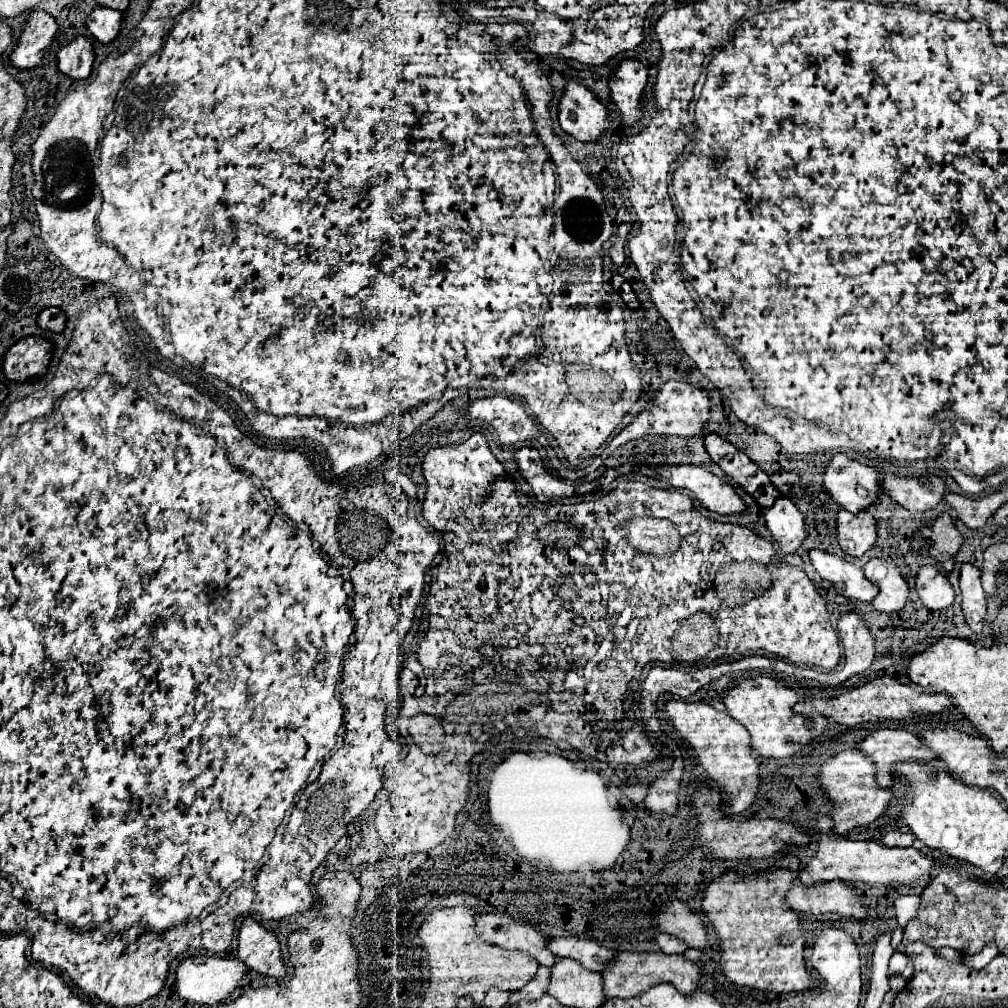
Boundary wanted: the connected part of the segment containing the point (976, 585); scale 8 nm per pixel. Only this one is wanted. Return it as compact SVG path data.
M963 563L961 575L959 575L961 609L967 619L967 625L975 633L983 629L983 615L985 615L985 605L987 605L987 595L983 593L979 575L981 571L977 567L973 567L971 563Z

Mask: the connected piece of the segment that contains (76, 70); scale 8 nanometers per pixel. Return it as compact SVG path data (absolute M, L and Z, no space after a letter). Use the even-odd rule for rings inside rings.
M77 35L77 39L71 39L65 43L57 53L57 65L59 71L73 77L73 79L85 79L91 73L93 67L93 45L87 37Z

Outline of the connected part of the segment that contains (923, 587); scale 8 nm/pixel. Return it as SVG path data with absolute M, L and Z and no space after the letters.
M921 567L915 579L919 599L929 609L945 609L953 603L955 593L939 567Z

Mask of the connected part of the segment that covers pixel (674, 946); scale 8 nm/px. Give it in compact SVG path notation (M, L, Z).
M665 933L655 935L655 939L653 939L653 941L661 947L661 951L663 951L663 953L683 953L683 951L687 949L687 945L685 945L683 941L677 941L675 937L665 935Z

